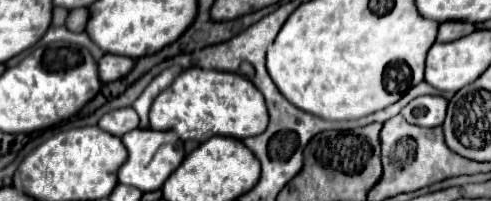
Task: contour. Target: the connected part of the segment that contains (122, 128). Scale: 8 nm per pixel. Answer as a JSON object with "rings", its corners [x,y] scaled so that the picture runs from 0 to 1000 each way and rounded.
{"rings":[[[242,537],[230,557],[218,557],[202,597],[202,637],[230,667],[230,677],[251,677],[283,627],[283,577],[271,537]]]}

